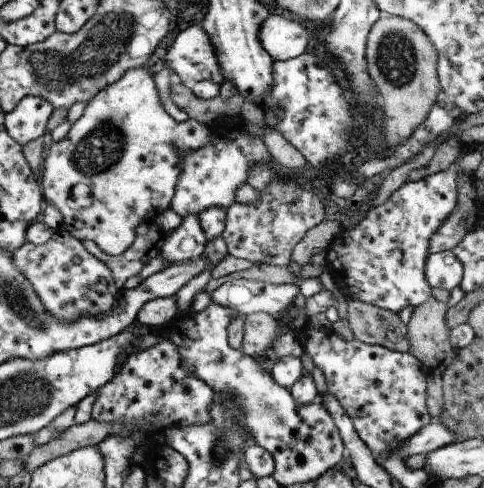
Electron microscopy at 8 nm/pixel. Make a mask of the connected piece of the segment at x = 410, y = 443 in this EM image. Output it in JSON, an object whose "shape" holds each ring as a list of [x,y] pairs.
{"shape":[[[438,419],[432,420],[427,426],[424,426],[412,438],[400,444],[400,454],[410,457],[418,454],[430,454],[442,446],[448,446],[458,441],[458,436],[448,430]]]}

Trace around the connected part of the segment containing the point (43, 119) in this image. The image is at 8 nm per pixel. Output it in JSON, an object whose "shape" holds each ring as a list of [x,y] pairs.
{"shape":[[[26,96],[12,112],[5,114],[6,133],[14,142],[24,146],[45,134],[52,112],[54,108],[44,98]]]}

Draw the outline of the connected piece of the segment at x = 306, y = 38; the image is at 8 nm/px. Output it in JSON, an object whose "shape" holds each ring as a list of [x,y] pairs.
{"shape":[[[276,14],[269,15],[260,26],[260,44],[273,61],[286,61],[304,54],[315,28]]]}

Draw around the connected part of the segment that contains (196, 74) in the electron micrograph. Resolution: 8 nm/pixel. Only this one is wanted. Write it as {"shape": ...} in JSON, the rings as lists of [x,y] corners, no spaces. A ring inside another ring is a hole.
{"shape":[[[194,24],[178,34],[166,54],[165,66],[175,73],[177,79],[212,80],[222,85],[225,79],[218,59],[206,30]]]}

